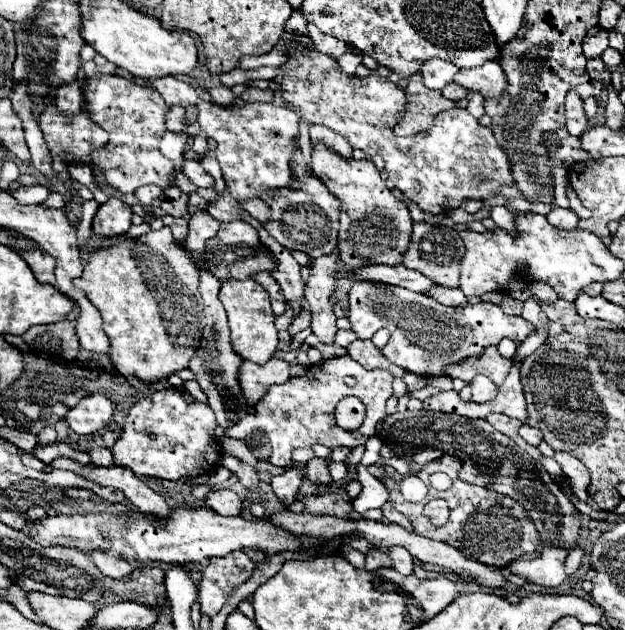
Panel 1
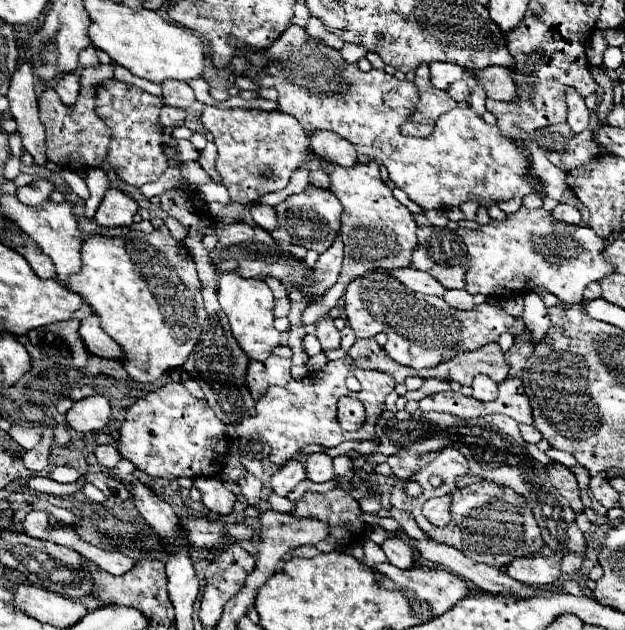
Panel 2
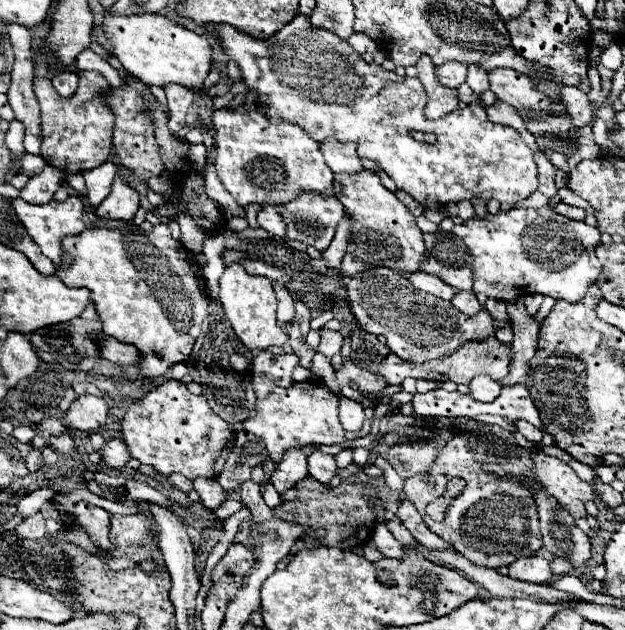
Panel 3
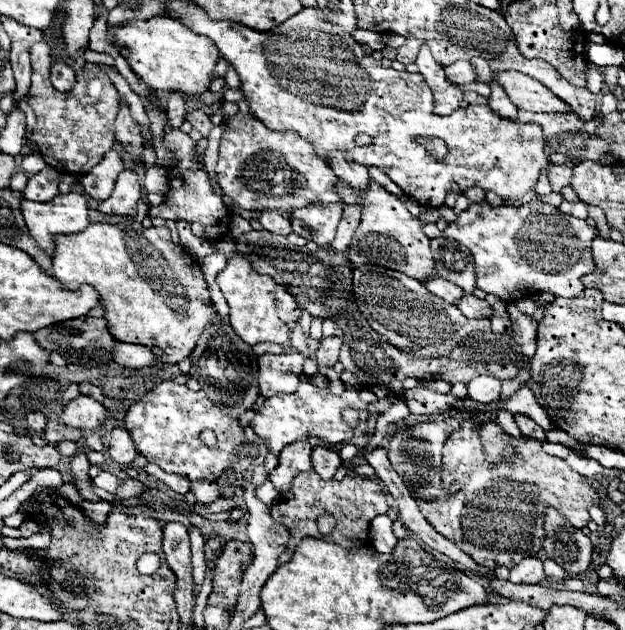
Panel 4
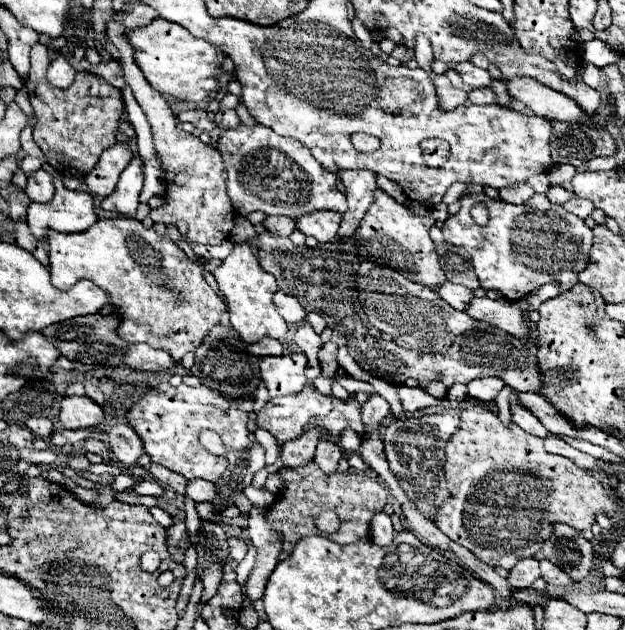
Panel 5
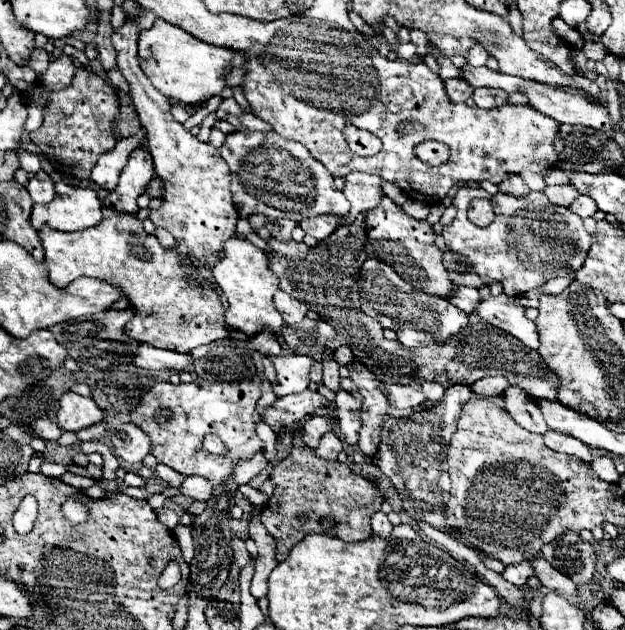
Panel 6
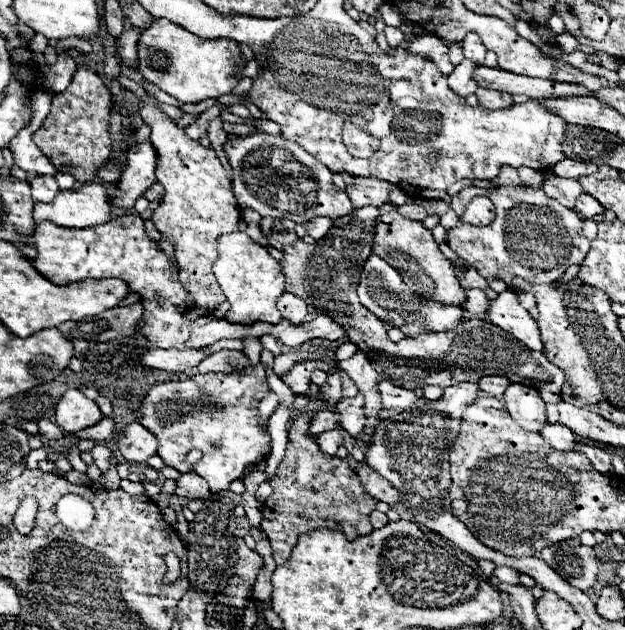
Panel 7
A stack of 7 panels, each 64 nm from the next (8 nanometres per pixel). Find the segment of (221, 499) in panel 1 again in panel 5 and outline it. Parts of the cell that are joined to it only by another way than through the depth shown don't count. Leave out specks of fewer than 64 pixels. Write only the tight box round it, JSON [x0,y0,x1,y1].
[186,480,216,502]

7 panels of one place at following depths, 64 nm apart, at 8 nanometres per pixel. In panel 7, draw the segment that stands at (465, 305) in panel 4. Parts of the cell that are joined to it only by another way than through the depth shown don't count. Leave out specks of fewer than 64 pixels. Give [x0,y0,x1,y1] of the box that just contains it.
[486,290,542,352]

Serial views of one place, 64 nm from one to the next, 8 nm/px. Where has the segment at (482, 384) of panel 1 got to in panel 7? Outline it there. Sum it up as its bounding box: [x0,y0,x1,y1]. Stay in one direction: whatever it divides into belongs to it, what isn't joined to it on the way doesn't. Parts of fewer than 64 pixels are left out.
[478,376,510,398]

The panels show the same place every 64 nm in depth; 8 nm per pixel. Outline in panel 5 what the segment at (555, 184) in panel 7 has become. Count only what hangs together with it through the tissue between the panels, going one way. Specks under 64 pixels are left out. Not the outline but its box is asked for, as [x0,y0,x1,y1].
[546,188,574,204]

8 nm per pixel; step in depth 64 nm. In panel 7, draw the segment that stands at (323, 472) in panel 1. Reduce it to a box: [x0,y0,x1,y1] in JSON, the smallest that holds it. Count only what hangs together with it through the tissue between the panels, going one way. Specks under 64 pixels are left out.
[318,430,342,456]

